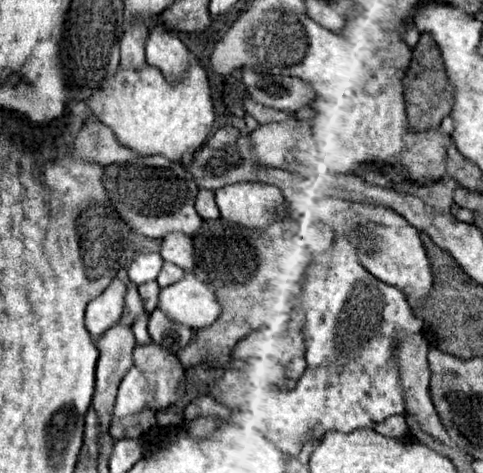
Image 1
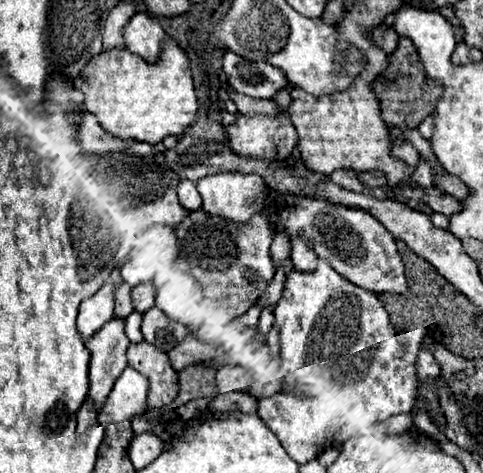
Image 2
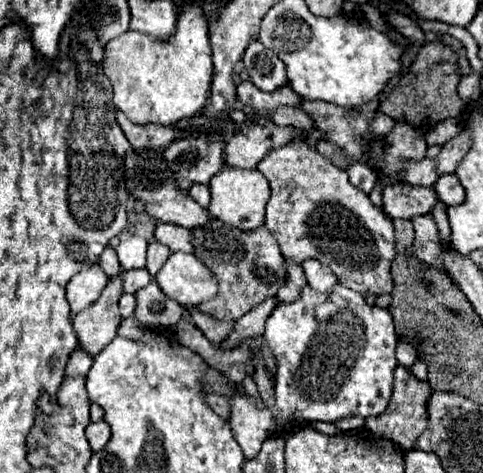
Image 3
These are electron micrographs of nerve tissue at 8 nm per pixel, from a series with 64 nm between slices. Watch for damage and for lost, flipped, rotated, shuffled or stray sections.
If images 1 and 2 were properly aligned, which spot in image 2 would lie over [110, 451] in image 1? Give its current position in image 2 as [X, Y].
[132, 445]

